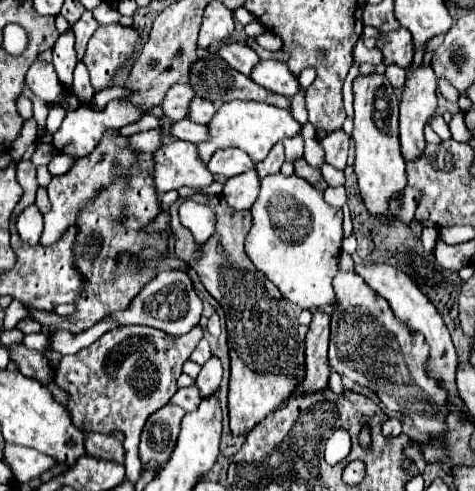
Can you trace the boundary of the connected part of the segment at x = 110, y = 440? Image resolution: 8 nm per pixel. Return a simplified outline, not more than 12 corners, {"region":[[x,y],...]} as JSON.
{"region":[[86,432],[86,452],[124,462],[124,448],[110,434]]}

